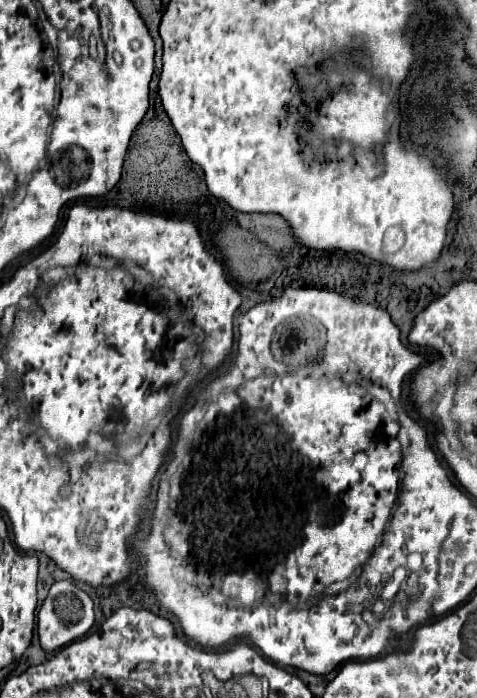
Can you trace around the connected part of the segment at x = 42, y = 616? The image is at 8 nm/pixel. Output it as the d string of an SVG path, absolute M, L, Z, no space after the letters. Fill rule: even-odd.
M59 580L51 586L39 614L37 614L37 630L39 630L39 640L43 650L55 652L67 644L71 644L77 638L83 638L89 628L93 626L93 600L89 598L87 592L83 592L77 584L71 580Z

